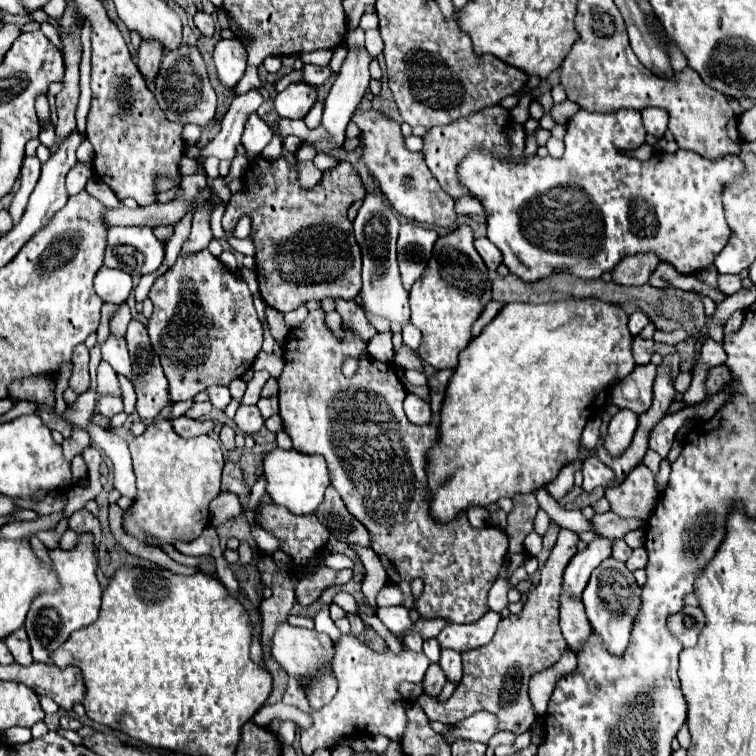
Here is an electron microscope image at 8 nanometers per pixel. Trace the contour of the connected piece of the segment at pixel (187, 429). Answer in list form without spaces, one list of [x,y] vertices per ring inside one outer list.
[[[180,416],[180,418],[172,420],[172,428],[176,432],[184,432],[184,436],[198,436],[198,434],[210,432],[214,428],[214,422],[198,422],[188,416]]]

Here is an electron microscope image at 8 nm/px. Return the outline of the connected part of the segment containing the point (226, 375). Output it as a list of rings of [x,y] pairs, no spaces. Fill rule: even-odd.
[[[208,250],[192,256],[178,256],[176,264],[152,284],[148,296],[154,302],[154,312],[148,320],[148,334],[170,382],[172,402],[190,400],[212,384],[228,386],[230,380],[240,378],[248,368],[252,368],[256,354],[262,348],[262,324],[254,310],[252,292],[244,278],[230,272]]]

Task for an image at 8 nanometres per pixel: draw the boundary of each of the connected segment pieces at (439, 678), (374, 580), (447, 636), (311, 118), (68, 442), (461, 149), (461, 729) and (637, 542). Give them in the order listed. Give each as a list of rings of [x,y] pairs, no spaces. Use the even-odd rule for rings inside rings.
[[[430,664],[426,676],[424,676],[424,692],[430,694],[430,696],[438,696],[446,684],[446,676],[444,676],[444,670],[440,668],[440,664]]]
[[[352,546],[352,548],[356,550],[356,554],[360,556],[364,568],[366,568],[366,576],[364,576],[364,582],[362,582],[362,592],[368,598],[368,602],[372,604],[372,600],[376,598],[376,594],[380,592],[380,588],[388,580],[386,570],[384,570],[378,554],[372,548],[356,548],[356,546]]]
[[[488,610],[480,620],[472,622],[472,624],[448,624],[436,638],[440,642],[442,648],[452,648],[452,650],[458,650],[458,652],[464,652],[468,648],[478,648],[480,644],[488,644],[494,636],[494,630],[497,629],[500,622],[500,614]]]
[[[316,102],[316,104],[312,106],[312,110],[306,114],[304,122],[306,122],[308,128],[316,128],[316,126],[320,124],[320,118],[322,118],[322,102]]]
[[[70,423],[68,424],[72,428],[71,437],[65,439],[61,446],[64,457],[70,461],[77,454],[83,452],[83,450],[90,444],[90,437],[84,429],[77,428]]]
[[[490,106],[484,108],[482,112],[476,112],[468,118],[460,118],[454,124],[448,126],[436,126],[432,128],[426,136],[424,136],[424,156],[426,156],[426,164],[432,170],[432,174],[436,176],[436,180],[440,182],[440,186],[452,196],[452,198],[460,198],[464,194],[468,194],[468,190],[462,188],[460,180],[458,180],[458,166],[464,160],[464,156],[472,150],[488,150],[492,152],[496,158],[508,158],[512,152],[512,146],[508,142],[508,128],[510,128],[510,110],[504,106]]]
[[[476,712],[474,716],[454,724],[454,730],[450,734],[444,734],[446,742],[454,742],[458,738],[466,738],[472,742],[488,744],[488,740],[498,732],[496,728],[496,716],[492,712]]]
[[[634,530],[628,532],[628,534],[624,537],[624,540],[631,549],[636,549],[644,545],[644,537],[644,530]]]

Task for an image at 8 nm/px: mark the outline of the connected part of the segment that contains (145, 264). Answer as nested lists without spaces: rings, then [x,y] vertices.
[[[110,226],[106,242],[106,268],[120,268],[130,276],[144,276],[162,266],[164,242],[154,236],[152,228]]]

